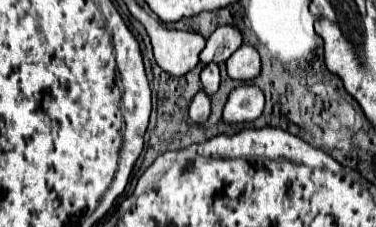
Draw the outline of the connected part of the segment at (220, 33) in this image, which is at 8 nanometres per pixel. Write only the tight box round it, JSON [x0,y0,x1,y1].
[200,26,244,64]

